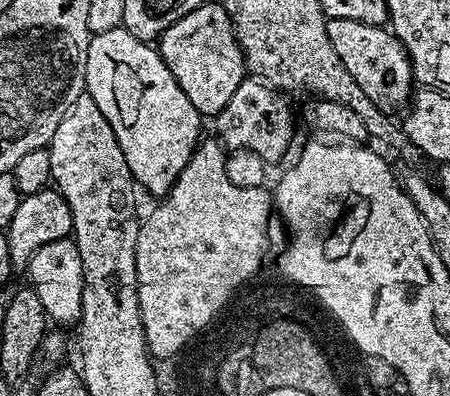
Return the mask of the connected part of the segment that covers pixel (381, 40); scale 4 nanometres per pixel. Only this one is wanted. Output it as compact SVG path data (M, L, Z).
M328 18L328 35L330 44L334 44L334 52L338 52L338 60L342 60L342 64L346 64L346 72L350 72L350 76L354 76L354 80L358 80L362 92L366 92L366 96L370 96L370 100L374 100L374 104L378 104L385 112L392 112L395 111L395 106L402 105L401 107L403 107L413 97L412 61L408 58L408 50L396 39L396 35L392 33L391 29L362 24L358 20Z

